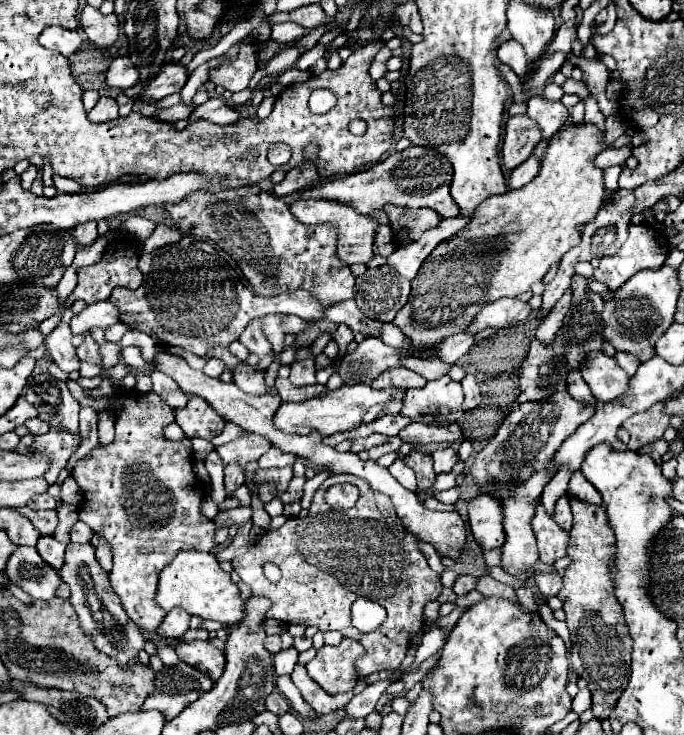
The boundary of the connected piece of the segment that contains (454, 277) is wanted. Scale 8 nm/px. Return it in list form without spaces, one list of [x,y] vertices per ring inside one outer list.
[[[570,123],[550,139],[540,161],[540,171],[528,185],[482,201],[472,221],[450,239],[438,243],[438,247],[422,263],[416,279],[412,281],[410,301],[394,319],[406,337],[412,343],[418,343],[418,347],[424,347],[424,343],[438,343],[448,335],[464,331],[484,305],[502,297],[516,297],[540,281],[550,271],[550,267],[564,257],[564,253],[578,245],[578,227],[586,221],[592,221],[600,211],[604,197],[604,171],[594,167],[594,159],[608,147],[606,133],[596,125]]]

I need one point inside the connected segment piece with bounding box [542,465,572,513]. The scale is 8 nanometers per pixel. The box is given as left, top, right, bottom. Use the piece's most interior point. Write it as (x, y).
(558, 484)

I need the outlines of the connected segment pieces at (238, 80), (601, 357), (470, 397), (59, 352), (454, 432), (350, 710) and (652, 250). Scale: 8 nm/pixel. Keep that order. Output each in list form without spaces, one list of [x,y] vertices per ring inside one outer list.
[[[240,41],[240,51],[234,59],[222,61],[218,67],[210,69],[208,81],[220,85],[228,91],[242,91],[248,87],[250,79],[258,69],[258,45]]]
[[[602,351],[590,353],[586,361],[580,365],[580,373],[588,383],[590,391],[594,393],[594,397],[602,403],[616,401],[630,387],[628,373],[622,371],[614,363],[614,359],[604,355]]]
[[[468,373],[468,375],[462,379],[462,389],[464,389],[464,405],[462,405],[464,411],[474,409],[474,407],[478,407],[478,405],[482,403],[480,385],[478,385],[478,381],[474,379],[474,375]]]
[[[60,321],[46,337],[46,349],[50,357],[66,373],[80,369],[80,359],[76,357],[76,347],[70,343],[70,339],[72,339],[72,331],[70,325],[64,321]]]
[[[410,423],[398,433],[398,437],[406,443],[454,443],[462,439],[462,431],[456,423],[448,427]]]
[[[384,679],[384,681],[376,681],[376,683],[372,683],[372,685],[368,685],[362,693],[358,693],[358,695],[346,705],[346,715],[366,717],[368,713],[372,713],[376,701],[380,699],[380,695],[382,695],[394,681],[396,681],[396,679]]]
[[[628,225],[628,239],[626,243],[612,255],[612,257],[602,257],[600,265],[594,269],[594,279],[604,283],[610,291],[618,291],[634,273],[640,269],[660,269],[668,257],[668,237],[664,231],[654,229],[650,225]]]

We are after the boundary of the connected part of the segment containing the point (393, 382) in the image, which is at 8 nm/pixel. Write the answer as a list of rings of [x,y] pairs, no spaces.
[[[402,367],[386,369],[384,373],[380,373],[372,381],[372,387],[374,389],[384,389],[384,387],[406,387],[406,389],[412,389],[412,387],[424,387],[424,385],[426,385],[426,379],[424,377],[420,377],[414,371],[402,369]]]

